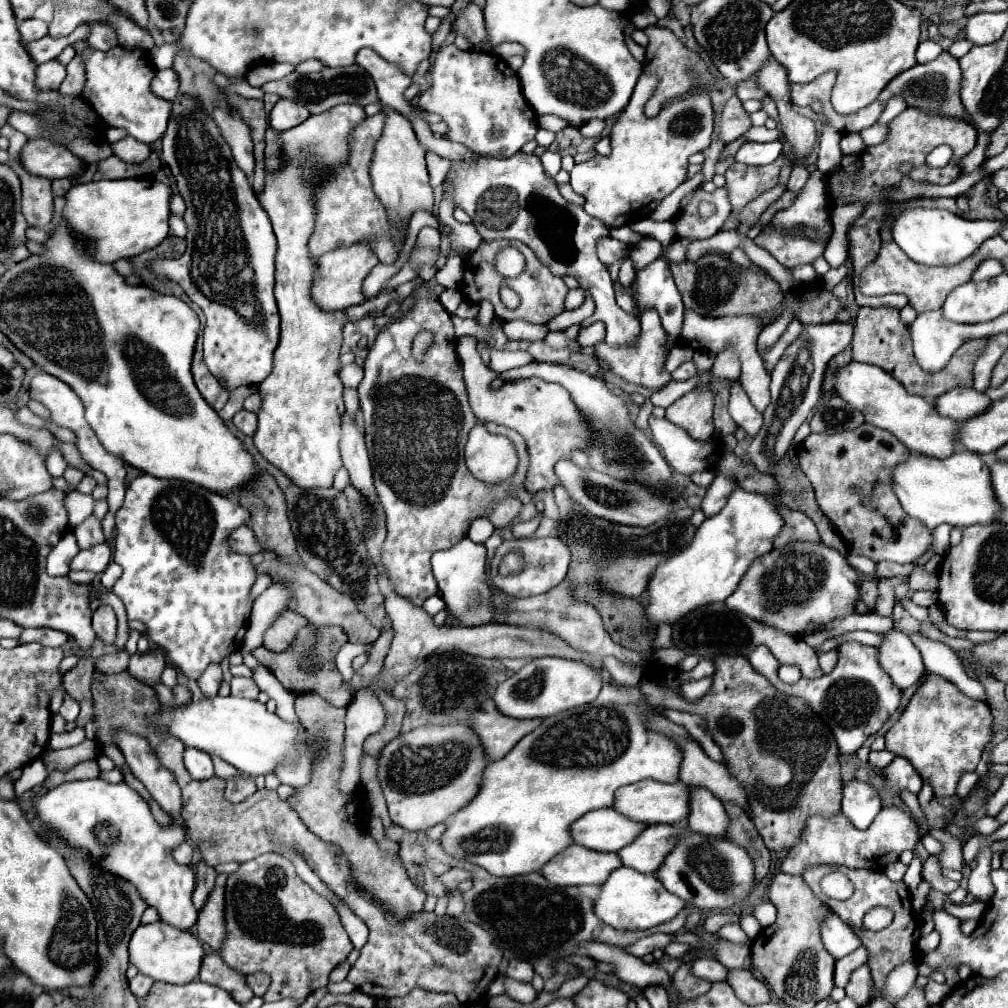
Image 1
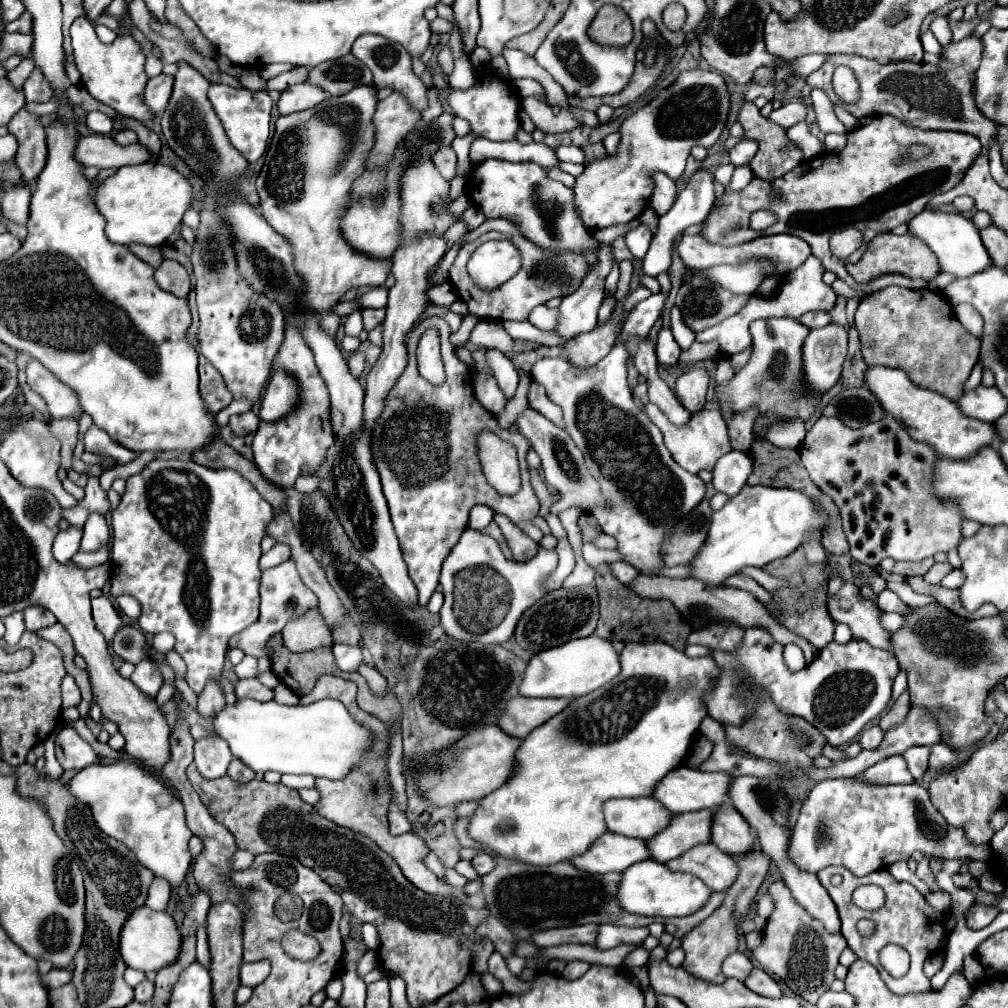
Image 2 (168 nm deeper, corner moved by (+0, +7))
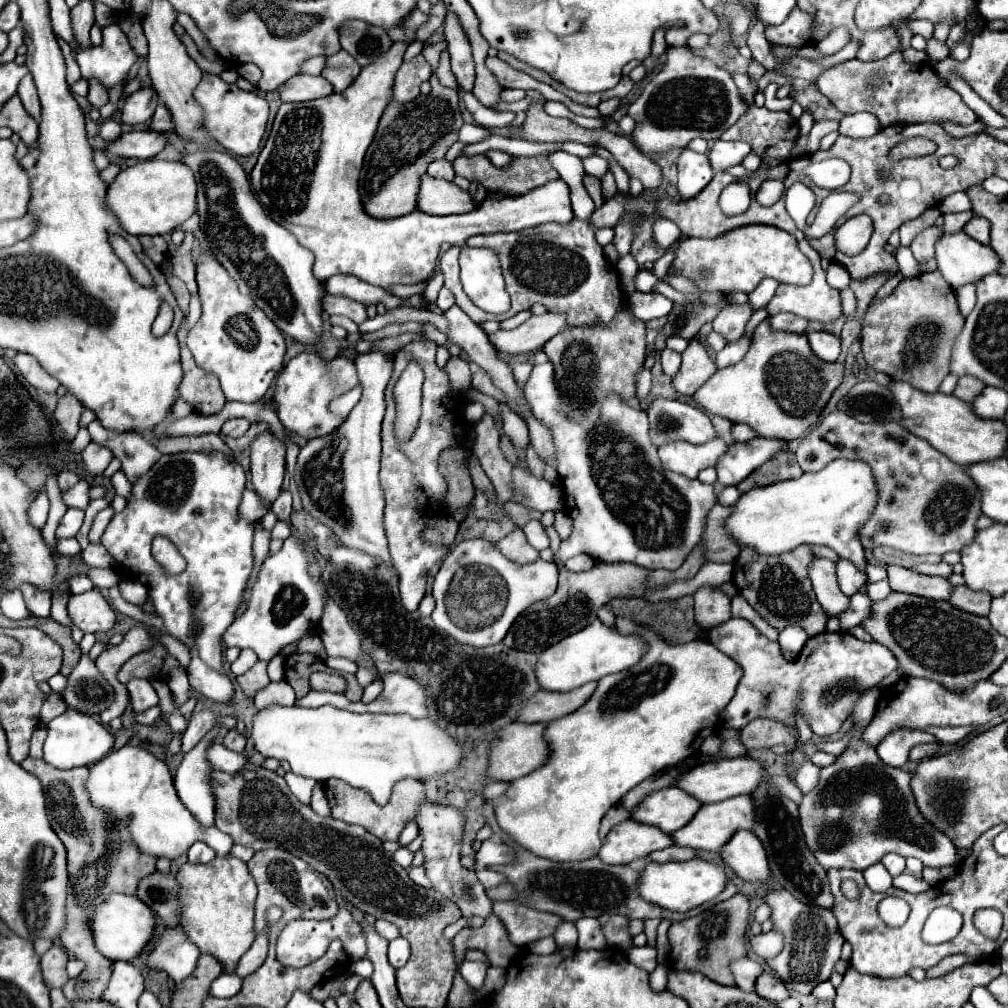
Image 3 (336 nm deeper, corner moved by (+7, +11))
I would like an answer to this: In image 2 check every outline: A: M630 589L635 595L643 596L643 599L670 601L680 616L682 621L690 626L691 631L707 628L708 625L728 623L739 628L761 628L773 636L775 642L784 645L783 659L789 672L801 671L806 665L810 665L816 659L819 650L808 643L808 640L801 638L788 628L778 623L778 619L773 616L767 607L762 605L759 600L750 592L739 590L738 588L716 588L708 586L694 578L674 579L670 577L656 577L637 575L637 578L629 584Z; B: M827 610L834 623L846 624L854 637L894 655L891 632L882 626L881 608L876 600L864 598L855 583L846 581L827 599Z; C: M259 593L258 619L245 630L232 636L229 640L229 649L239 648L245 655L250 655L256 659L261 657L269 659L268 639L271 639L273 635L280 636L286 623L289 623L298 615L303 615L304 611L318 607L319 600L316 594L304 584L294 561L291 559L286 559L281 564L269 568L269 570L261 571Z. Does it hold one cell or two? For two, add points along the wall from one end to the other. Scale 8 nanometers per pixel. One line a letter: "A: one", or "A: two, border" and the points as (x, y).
A: two, border (784, 645), (789, 642), (795, 643), (801, 649), (804, 661), (807, 664)
B: one
C: one

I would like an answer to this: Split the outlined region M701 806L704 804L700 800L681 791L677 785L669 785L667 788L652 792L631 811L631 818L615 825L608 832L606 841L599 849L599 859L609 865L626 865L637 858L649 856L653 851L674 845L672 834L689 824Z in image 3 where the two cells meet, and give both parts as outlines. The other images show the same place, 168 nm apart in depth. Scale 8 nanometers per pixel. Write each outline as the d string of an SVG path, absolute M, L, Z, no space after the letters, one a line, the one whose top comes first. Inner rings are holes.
M669 785L645 797L630 816L638 823L650 824L673 834L689 824L701 806L704 804L700 800L681 791L677 785Z
M629 818L615 825L606 835L598 857L609 865L629 864L646 857L653 851L674 845L672 834L662 832L650 824L638 823Z

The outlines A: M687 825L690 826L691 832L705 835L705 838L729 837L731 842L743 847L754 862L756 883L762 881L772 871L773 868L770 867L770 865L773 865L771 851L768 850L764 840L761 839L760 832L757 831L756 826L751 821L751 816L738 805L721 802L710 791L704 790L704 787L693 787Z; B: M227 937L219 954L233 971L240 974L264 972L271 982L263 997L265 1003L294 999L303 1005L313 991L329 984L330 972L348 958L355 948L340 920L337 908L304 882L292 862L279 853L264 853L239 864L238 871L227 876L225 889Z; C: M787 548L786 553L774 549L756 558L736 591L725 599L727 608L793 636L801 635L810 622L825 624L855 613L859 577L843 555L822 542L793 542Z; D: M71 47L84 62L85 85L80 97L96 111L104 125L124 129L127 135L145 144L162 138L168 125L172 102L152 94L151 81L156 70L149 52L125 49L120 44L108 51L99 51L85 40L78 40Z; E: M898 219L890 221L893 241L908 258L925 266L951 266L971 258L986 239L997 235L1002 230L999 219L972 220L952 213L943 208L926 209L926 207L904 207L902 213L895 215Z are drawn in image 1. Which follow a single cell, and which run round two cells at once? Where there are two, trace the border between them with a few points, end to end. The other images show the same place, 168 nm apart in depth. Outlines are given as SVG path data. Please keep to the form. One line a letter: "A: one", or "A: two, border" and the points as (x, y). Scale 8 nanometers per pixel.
A: two, border (723, 803), (730, 821), (728, 836)
B: one
C: one
D: one
E: one

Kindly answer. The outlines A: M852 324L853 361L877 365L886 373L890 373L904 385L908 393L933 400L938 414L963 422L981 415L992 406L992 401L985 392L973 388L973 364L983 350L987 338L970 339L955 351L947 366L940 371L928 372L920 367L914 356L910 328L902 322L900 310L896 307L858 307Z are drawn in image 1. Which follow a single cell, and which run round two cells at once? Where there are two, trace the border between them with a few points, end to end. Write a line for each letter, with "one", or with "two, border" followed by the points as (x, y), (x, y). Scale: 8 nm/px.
A: two, border (972, 387), (955, 386), (933, 400)

